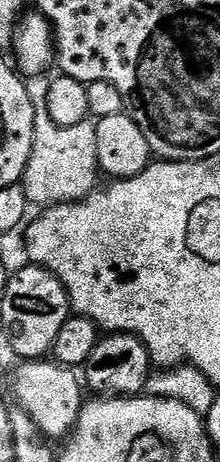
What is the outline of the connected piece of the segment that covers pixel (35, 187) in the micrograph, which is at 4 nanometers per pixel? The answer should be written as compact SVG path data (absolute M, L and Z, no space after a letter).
M45 75L30 77L25 81L27 95L31 95L31 107L35 110L35 135L31 159L27 159L25 174L19 184L33 207L68 205L71 201L81 201L99 185L96 124L87 119L83 123L75 123L75 127L59 127L59 123L47 115L49 83L50 78Z

